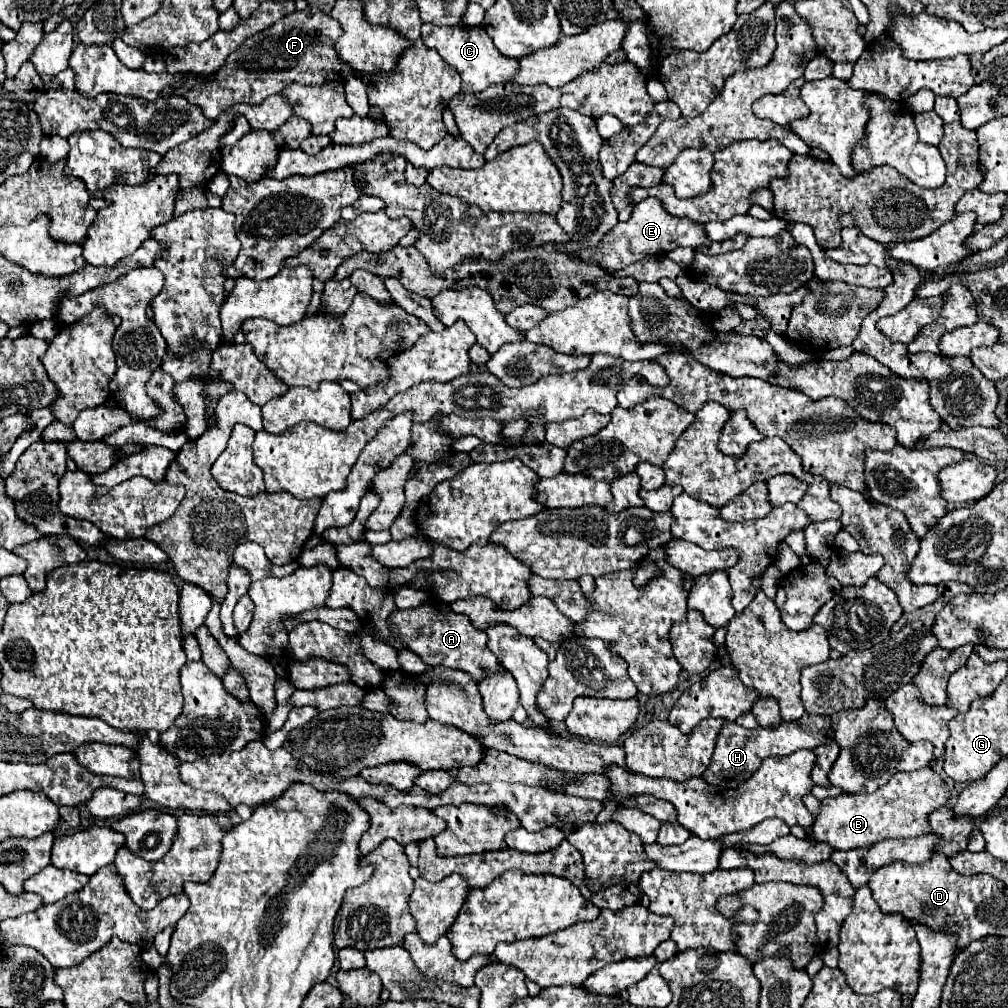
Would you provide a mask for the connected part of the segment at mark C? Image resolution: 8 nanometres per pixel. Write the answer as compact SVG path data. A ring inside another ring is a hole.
M424 24L422 26L422 40L428 48L434 48L444 62L448 62L452 68L458 70L462 78L462 92L474 94L486 90L486 86L492 84L508 84L512 82L516 70L520 70L520 62L514 58L504 58L492 38L484 32L482 26L436 26L436 24Z

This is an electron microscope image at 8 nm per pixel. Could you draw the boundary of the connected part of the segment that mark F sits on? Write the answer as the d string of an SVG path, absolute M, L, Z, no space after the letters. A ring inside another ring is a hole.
M296 10L280 22L272 24L268 30L254 34L244 40L244 44L230 54L226 64L212 76L206 84L198 84L194 78L188 78L184 88L168 94L182 94L192 104L198 104L210 120L216 120L228 106L234 104L260 104L272 94L280 94L288 84L324 84L324 82L346 82L354 74L352 66L344 64L336 54L336 38L342 34L342 26L330 14L320 10Z

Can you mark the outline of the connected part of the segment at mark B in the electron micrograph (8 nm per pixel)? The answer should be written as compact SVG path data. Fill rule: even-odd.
M930 766L914 772L898 772L886 786L872 794L842 794L838 798L826 798L812 832L818 842L828 842L836 850L872 846L874 842L888 838L924 836L932 832L928 824L930 814L946 806L948 800L950 788Z

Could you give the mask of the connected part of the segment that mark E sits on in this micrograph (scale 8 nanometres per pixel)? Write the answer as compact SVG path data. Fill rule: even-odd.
M646 198L634 206L634 212L628 222L618 222L602 240L596 248L582 252L582 260L586 262L596 262L602 268L608 270L620 270L626 268L634 262L640 262L644 258L652 258L652 254L668 254L674 248L680 246L710 246L708 234L704 234L704 226L696 224L694 220L688 218L678 218L668 212L664 212L664 206L658 198Z

